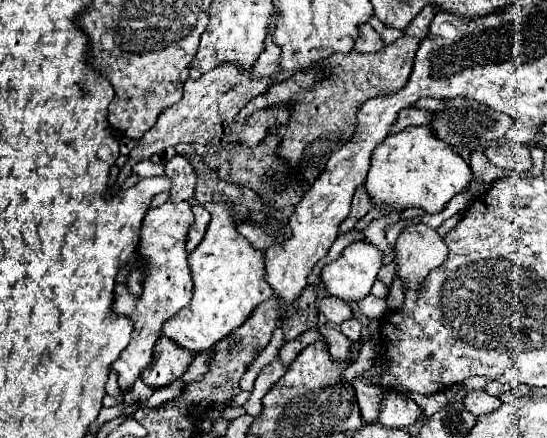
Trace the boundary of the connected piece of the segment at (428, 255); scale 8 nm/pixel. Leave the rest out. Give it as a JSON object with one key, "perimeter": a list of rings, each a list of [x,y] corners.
{"perimeter":[[[414,222],[408,224],[396,240],[396,252],[398,276],[404,280],[404,286],[416,288],[428,276],[428,270],[446,260],[448,248],[436,230],[422,222]]]}

